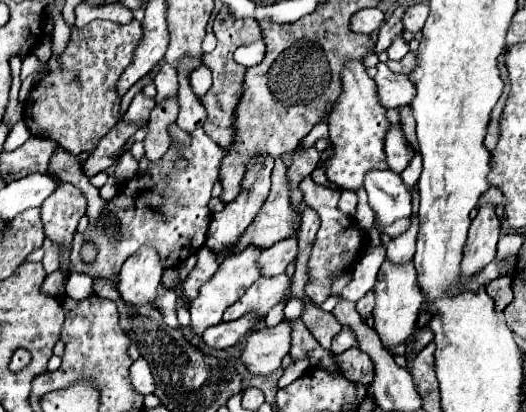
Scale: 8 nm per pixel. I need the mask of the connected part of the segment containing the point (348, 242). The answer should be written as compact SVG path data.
M307 176L299 182L299 190L303 192L303 202L307 202L307 206L317 210L319 222L321 222L315 244L313 244L313 252L309 256L309 284L307 284L305 292L315 304L323 304L329 298L333 280L337 276L341 276L343 272L351 270L357 264L357 260L363 256L363 252L367 250L367 232L359 228L355 218L345 216L337 208L341 190L337 190L337 188L331 190L331 188L319 186L311 180L311 176Z

